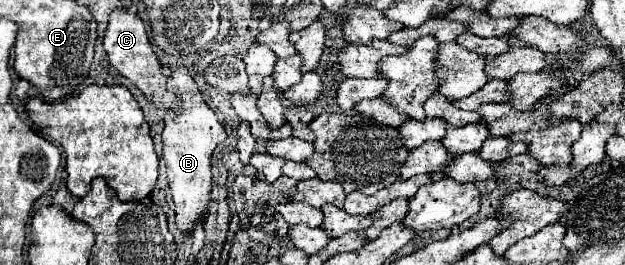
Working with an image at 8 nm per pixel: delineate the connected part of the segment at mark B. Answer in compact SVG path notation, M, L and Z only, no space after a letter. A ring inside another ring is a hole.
M185 65L169 69L167 87L177 95L177 107L181 111L179 115L175 115L171 109L165 113L163 159L167 163L167 179L175 203L177 227L179 231L187 233L193 229L195 221L207 213L211 191L211 155L213 149L221 141L225 141L227 133L219 123L217 115L213 113L213 109L203 101L203 95Z

